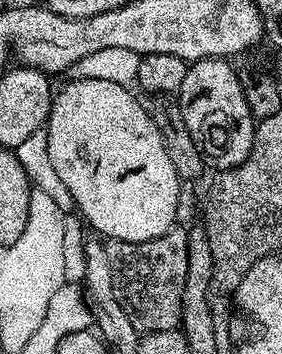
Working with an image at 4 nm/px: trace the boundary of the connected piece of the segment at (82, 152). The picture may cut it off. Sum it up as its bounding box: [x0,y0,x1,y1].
[44,78,183,242]

